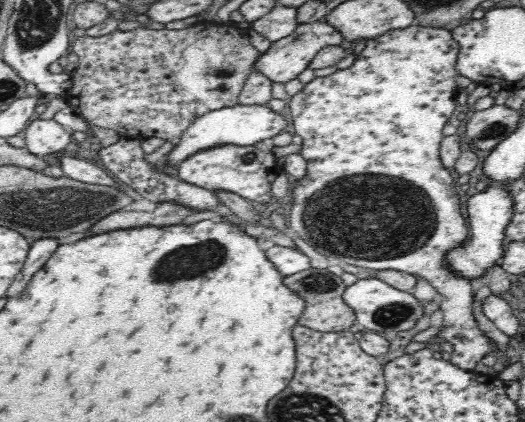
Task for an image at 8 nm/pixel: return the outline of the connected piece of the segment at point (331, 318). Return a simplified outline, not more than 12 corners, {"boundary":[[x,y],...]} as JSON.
{"boundary":[[326,269],[282,277],[305,302],[298,324],[339,333],[356,324],[345,283]]}

